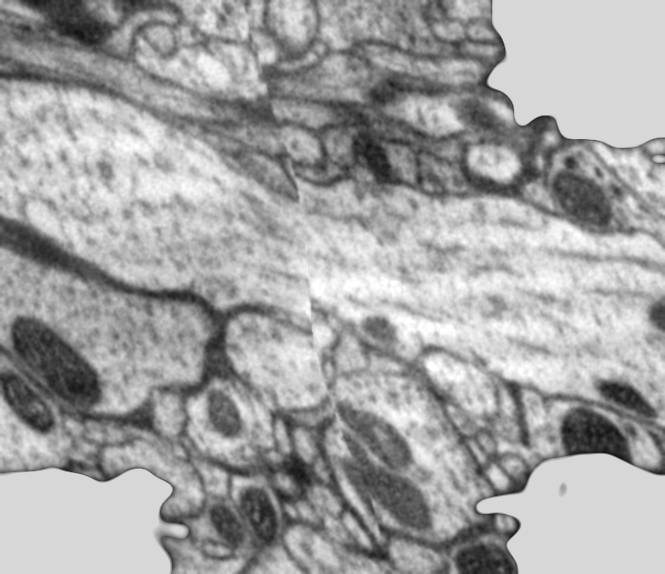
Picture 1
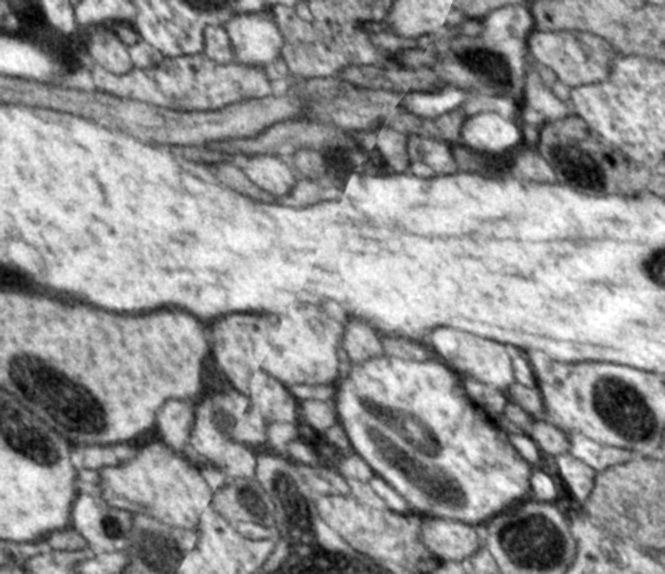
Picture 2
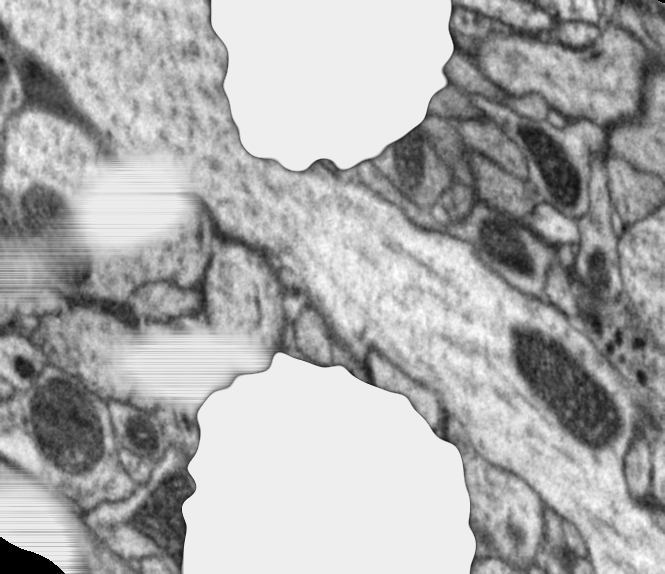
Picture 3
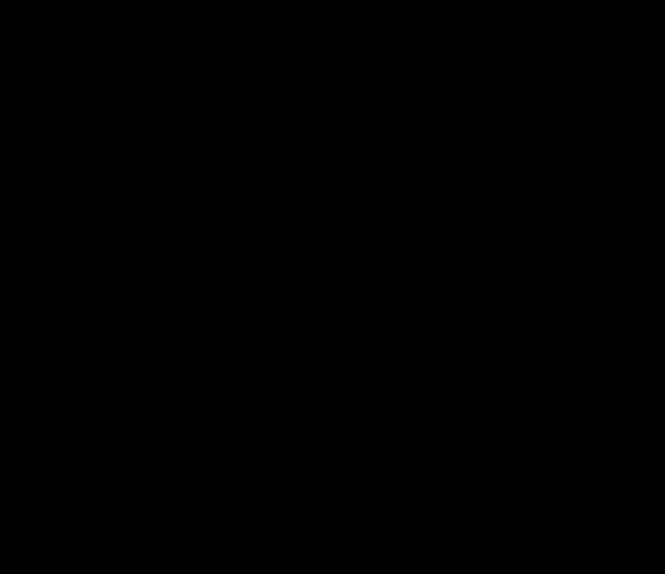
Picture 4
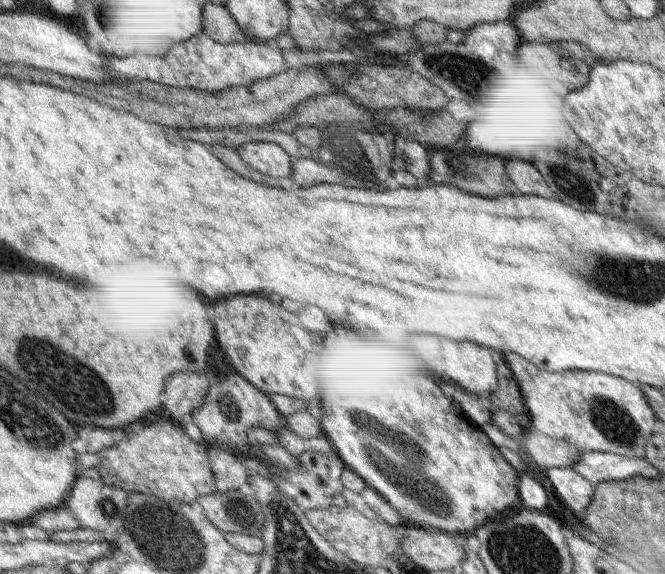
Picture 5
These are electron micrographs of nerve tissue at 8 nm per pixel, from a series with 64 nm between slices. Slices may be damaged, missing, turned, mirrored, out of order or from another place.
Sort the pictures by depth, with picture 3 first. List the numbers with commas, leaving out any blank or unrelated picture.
3, 5, 2, 1

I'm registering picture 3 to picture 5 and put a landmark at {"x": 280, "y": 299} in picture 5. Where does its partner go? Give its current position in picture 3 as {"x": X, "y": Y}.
{"x": 281, "y": 273}

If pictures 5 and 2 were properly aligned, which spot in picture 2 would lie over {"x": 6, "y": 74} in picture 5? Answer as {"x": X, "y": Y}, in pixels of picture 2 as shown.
{"x": 0, "y": 88}

